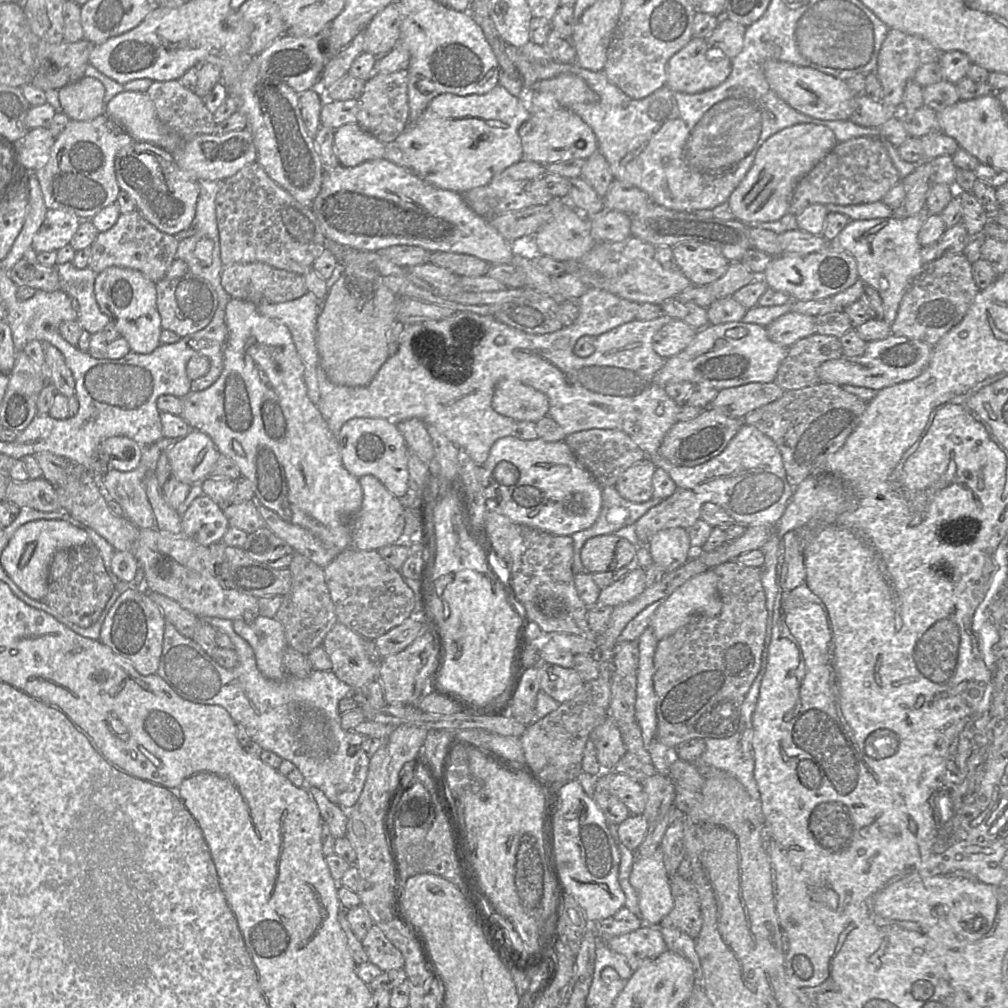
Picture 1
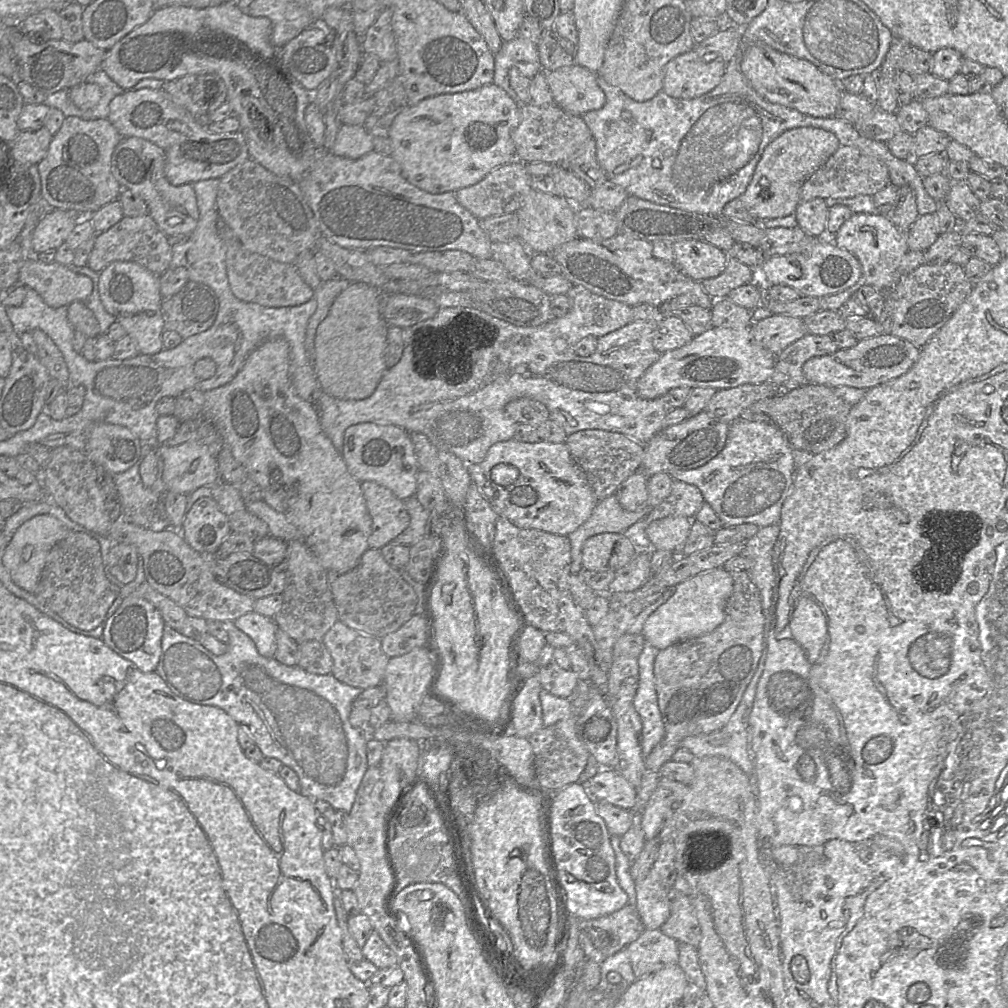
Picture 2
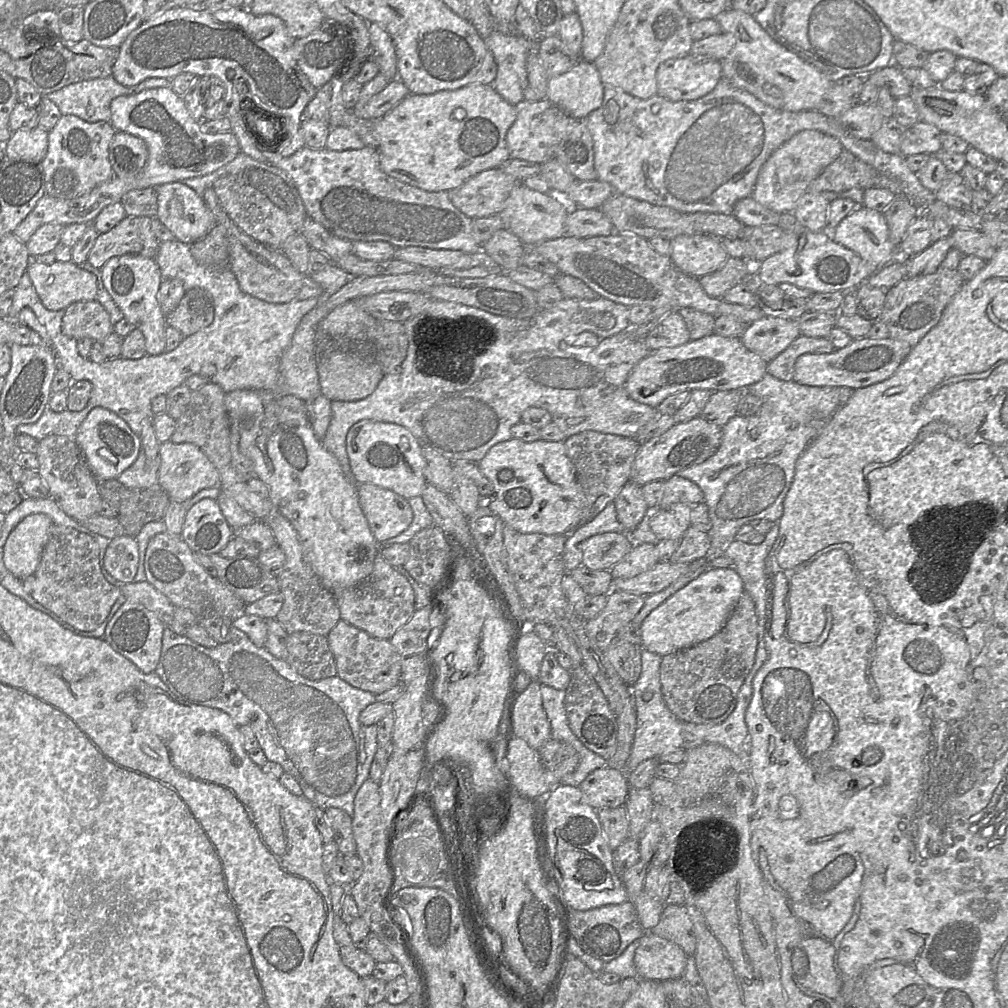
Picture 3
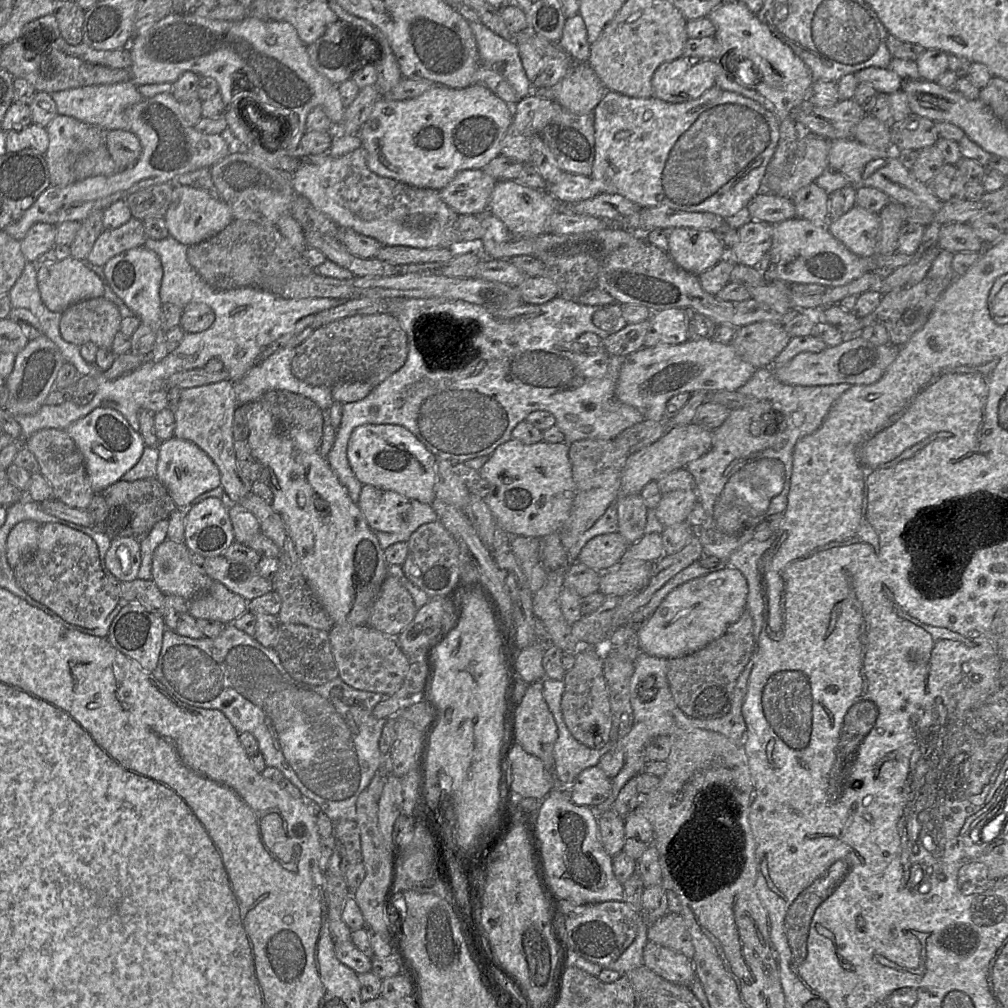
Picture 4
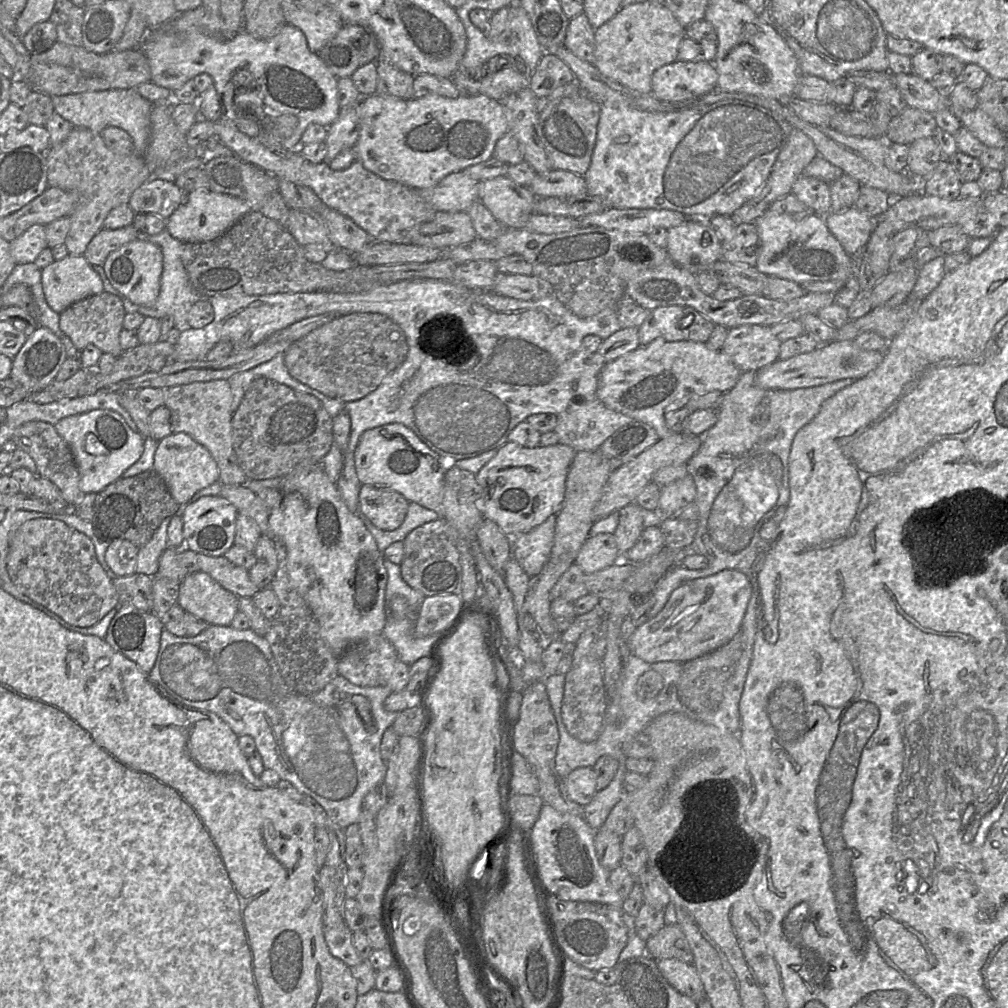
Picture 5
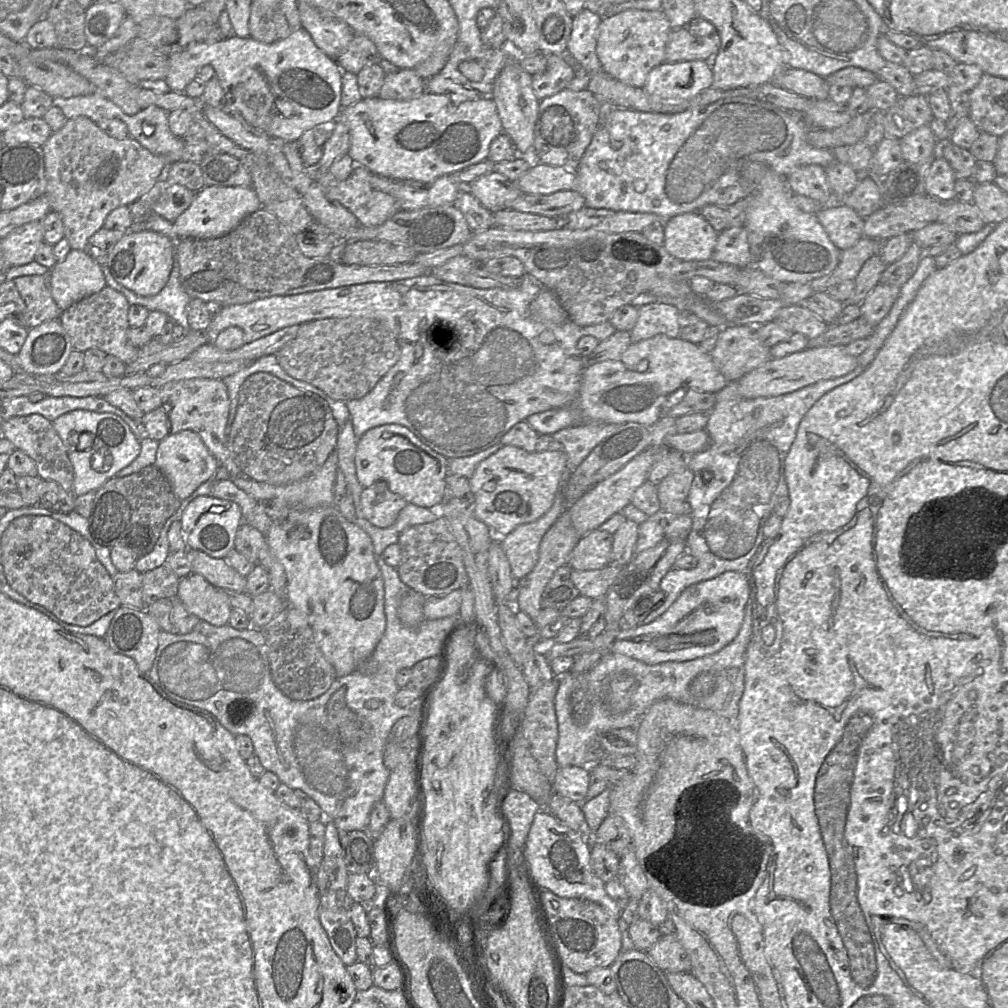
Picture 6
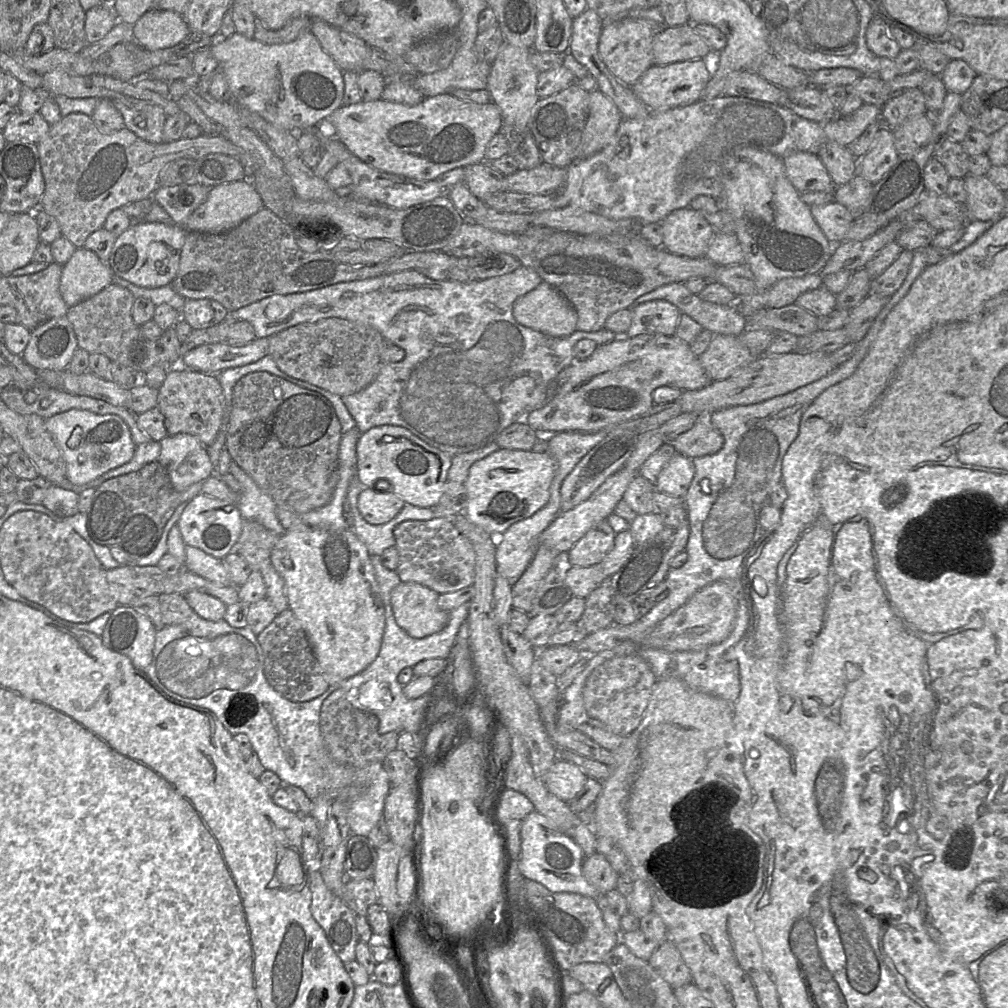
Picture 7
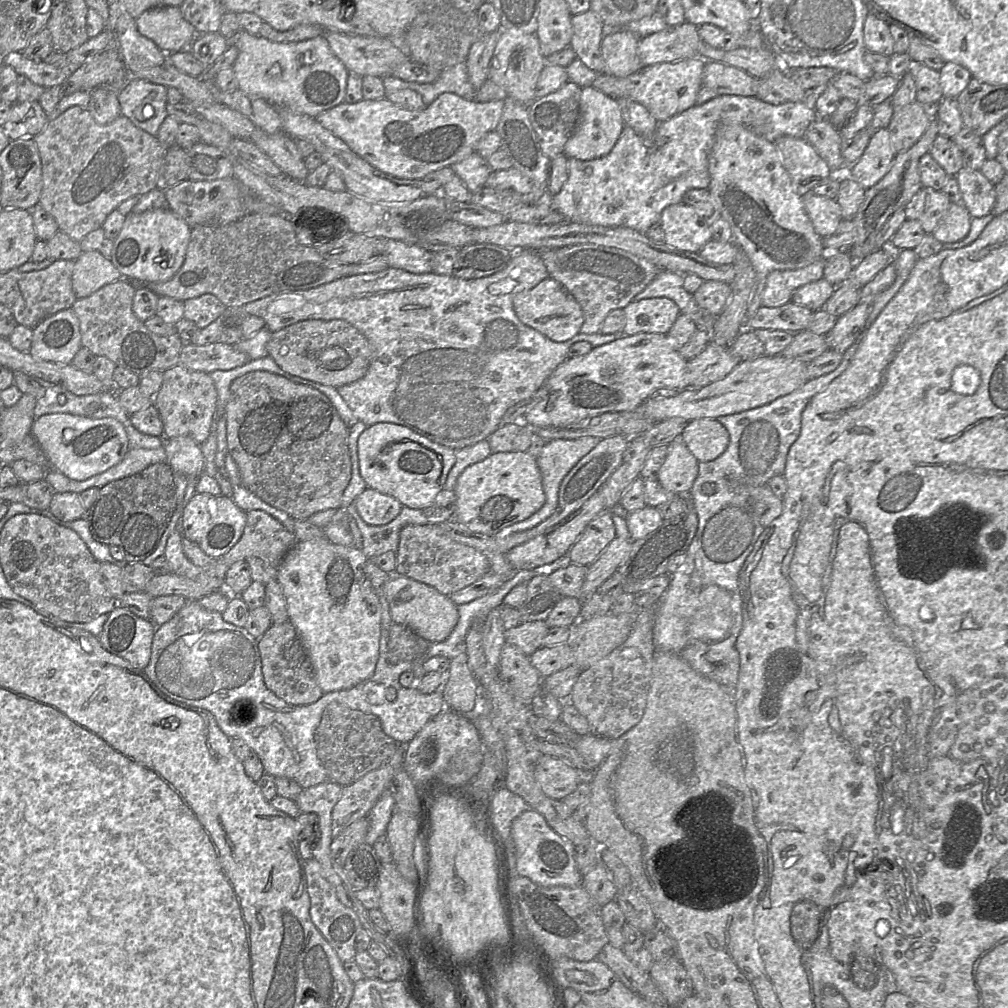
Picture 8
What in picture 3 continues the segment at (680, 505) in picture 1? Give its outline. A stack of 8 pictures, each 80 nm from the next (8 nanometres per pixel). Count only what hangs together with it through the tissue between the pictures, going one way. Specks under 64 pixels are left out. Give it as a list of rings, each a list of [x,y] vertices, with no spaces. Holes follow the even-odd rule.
[[[676,474],[664,481],[664,494],[659,508],[665,509],[677,503],[693,508],[703,500],[703,492],[696,483]]]

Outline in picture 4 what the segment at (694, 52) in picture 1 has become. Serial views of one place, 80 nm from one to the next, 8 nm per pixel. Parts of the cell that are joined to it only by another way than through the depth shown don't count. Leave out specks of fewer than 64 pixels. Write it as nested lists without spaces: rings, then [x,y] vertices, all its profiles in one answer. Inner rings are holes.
[[[685,56],[662,63],[652,77],[653,96],[668,103],[699,98],[715,85],[715,60],[691,60]]]

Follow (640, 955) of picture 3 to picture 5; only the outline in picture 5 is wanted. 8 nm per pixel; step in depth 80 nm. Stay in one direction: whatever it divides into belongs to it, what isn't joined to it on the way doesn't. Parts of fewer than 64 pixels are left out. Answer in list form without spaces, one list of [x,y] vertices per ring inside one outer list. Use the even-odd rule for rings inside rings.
[[[674,958],[656,960],[656,964],[662,976],[678,992],[690,997],[696,1004],[705,998],[703,984],[693,964],[688,964]]]

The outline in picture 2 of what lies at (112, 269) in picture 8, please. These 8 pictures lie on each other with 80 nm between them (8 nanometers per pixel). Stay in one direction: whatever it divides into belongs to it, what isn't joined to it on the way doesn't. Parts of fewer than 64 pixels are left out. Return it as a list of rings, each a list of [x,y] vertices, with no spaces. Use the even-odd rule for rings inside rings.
[[[25,259],[17,284],[36,290],[50,307],[68,306],[74,301],[85,300],[93,290],[88,276],[73,272],[56,261],[45,264],[39,260]]]

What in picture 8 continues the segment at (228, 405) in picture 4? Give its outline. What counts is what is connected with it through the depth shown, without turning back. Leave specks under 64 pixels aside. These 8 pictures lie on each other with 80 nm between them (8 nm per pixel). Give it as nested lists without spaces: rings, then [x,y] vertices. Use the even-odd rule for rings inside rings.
[[[181,364],[164,371],[160,390],[153,399],[164,425],[165,439],[187,436],[202,444],[210,435],[217,410],[217,391],[210,373],[196,372]]]

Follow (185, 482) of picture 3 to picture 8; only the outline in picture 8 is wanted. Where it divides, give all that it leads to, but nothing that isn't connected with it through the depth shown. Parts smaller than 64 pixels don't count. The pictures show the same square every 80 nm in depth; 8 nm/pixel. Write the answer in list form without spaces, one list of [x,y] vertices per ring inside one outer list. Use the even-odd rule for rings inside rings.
[[[187,436],[165,439],[166,463],[176,474],[199,477],[205,472],[205,459],[200,445]]]

